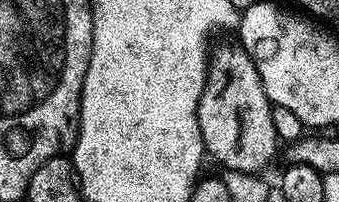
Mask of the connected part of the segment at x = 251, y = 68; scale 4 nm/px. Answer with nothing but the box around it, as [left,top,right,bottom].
[199,42,281,174]

